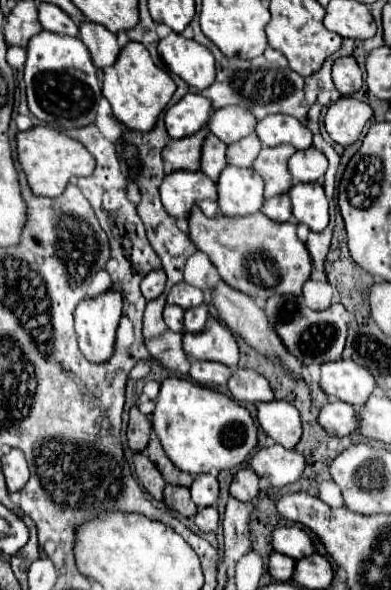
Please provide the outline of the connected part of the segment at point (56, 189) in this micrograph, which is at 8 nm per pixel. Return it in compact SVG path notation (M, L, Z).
M38 125L28 131L16 133L16 157L26 173L28 185L38 197L58 197L72 177L86 177L94 171L94 157L76 139L66 137L62 131Z

